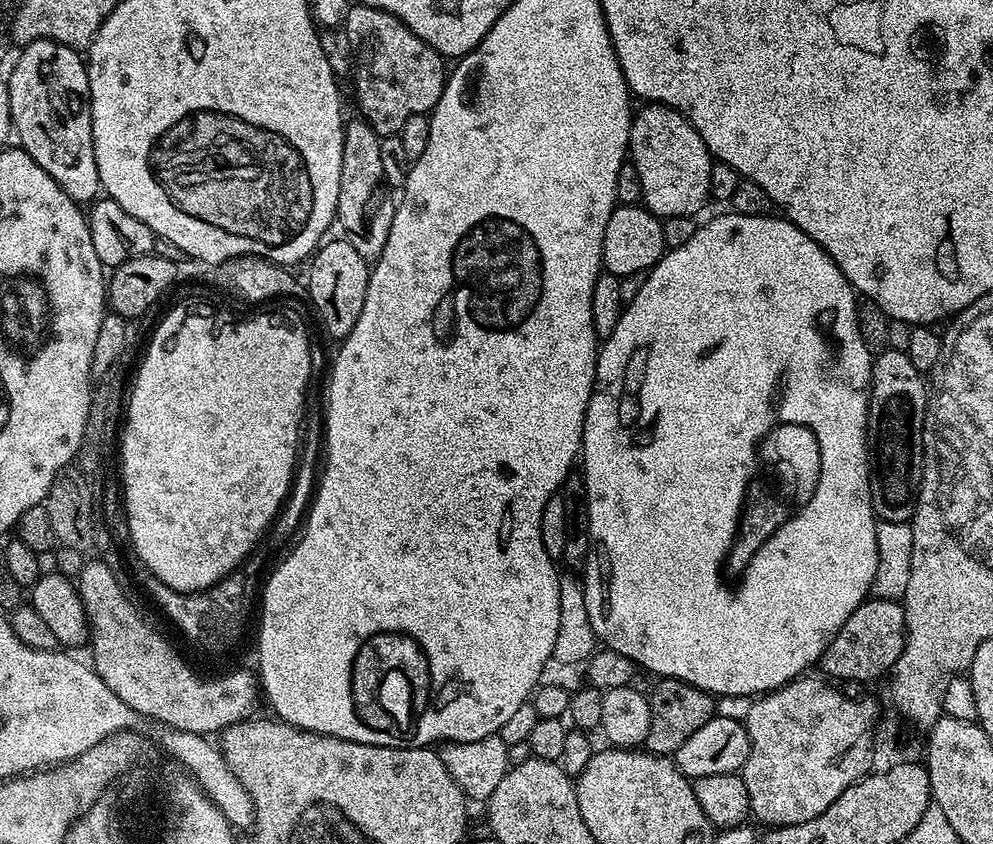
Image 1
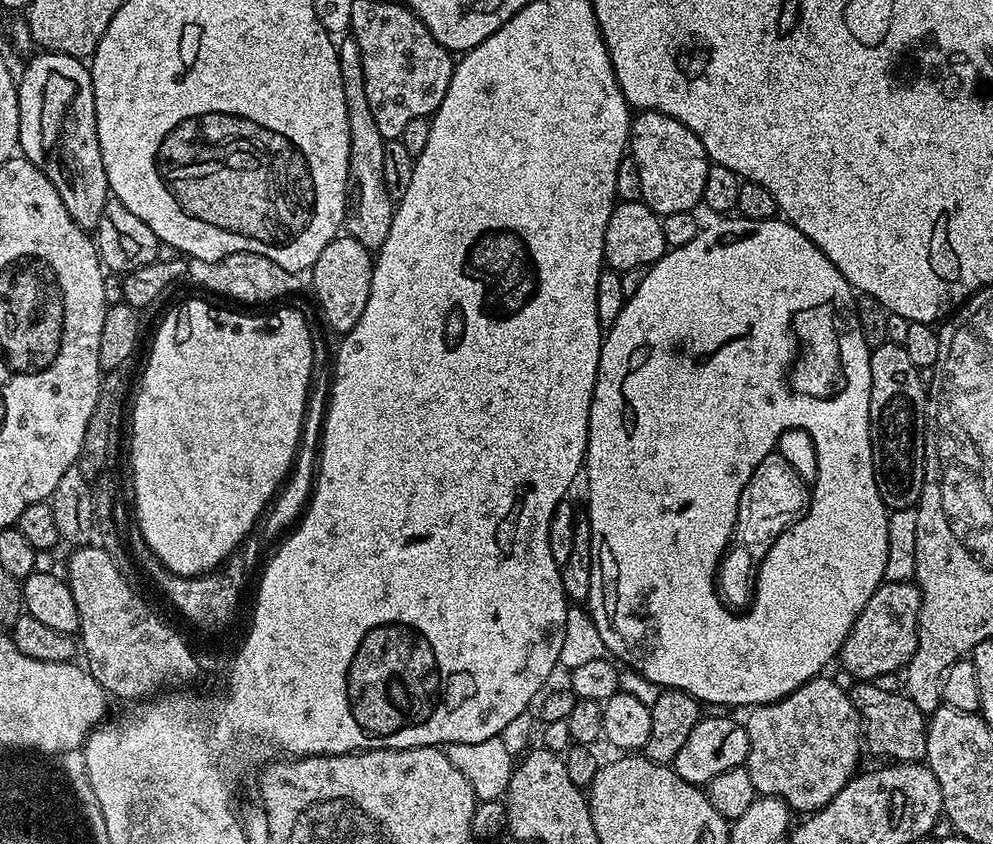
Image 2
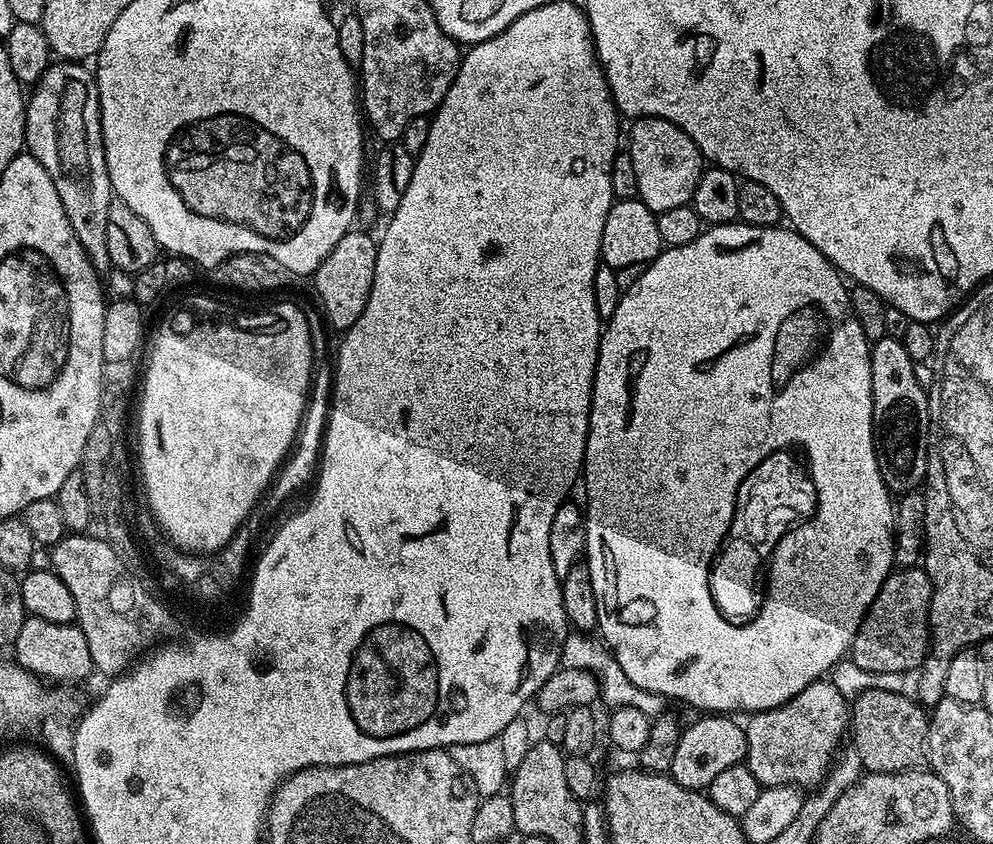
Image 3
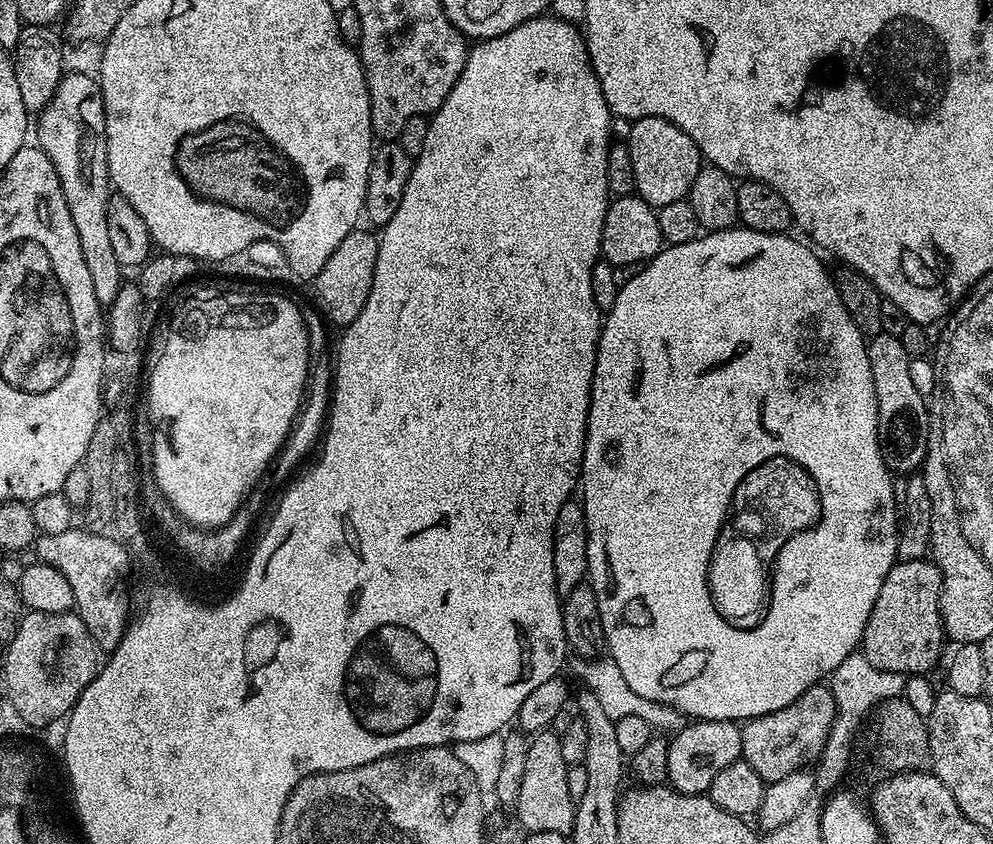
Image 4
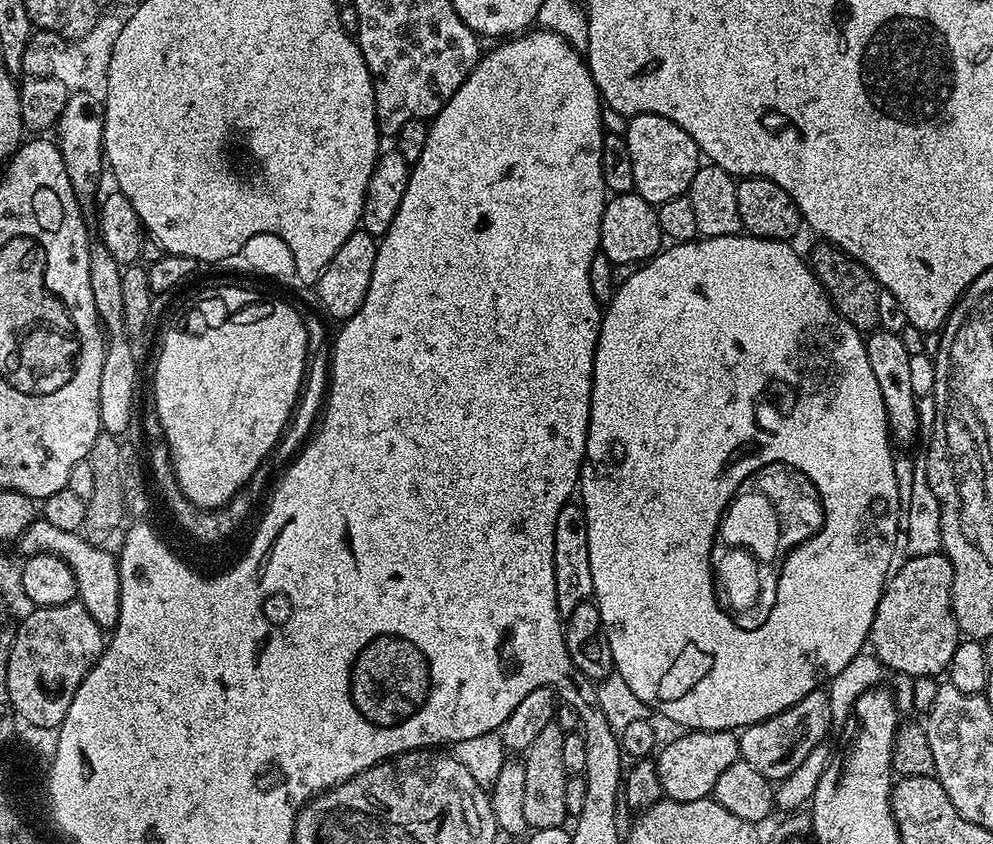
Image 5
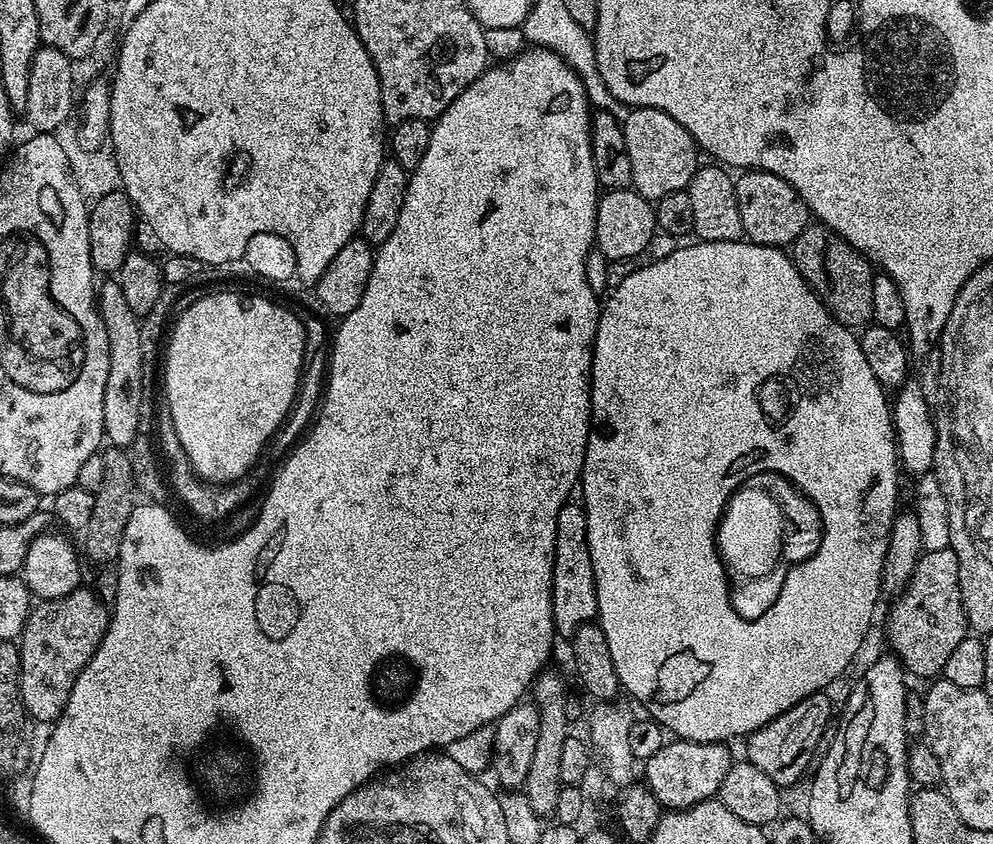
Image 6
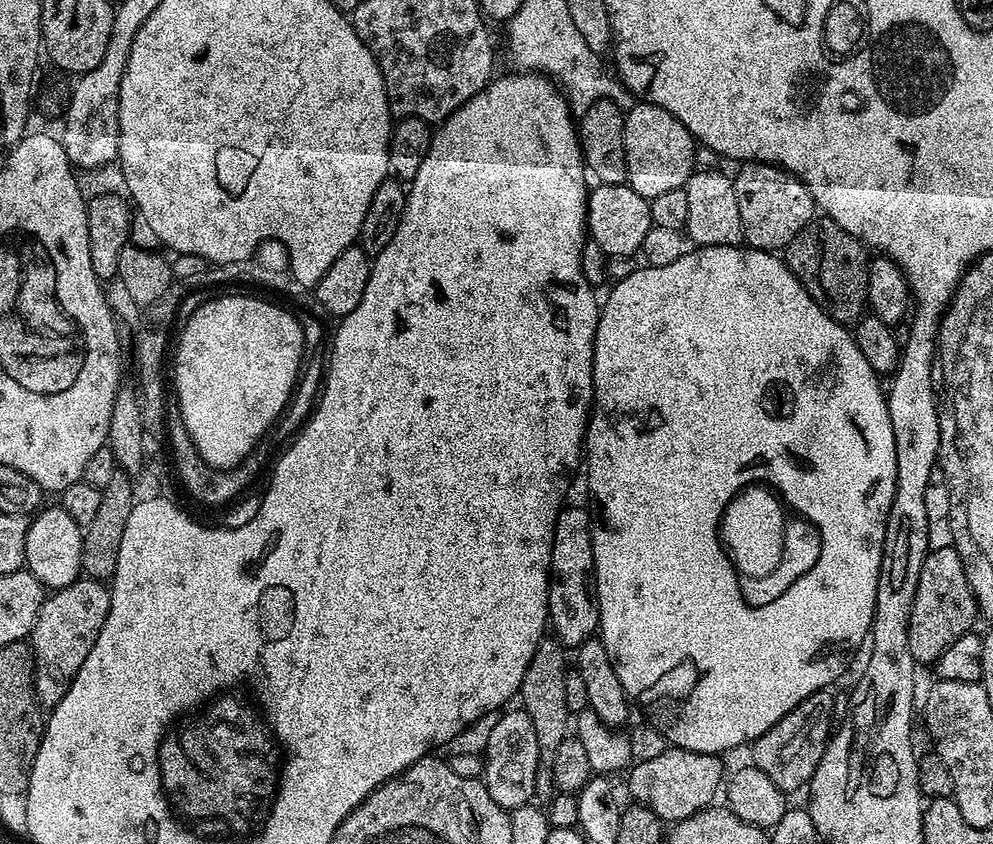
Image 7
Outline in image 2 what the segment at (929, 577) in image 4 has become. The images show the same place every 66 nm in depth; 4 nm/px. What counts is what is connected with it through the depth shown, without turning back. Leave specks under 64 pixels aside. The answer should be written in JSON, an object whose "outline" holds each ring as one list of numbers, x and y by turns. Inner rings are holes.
{"outline":[[883,583,870,594,870,602,858,614,850,634,840,648,838,664,860,682,876,682,892,673,899,673,910,662,918,646,918,614,920,588,916,583]]}

